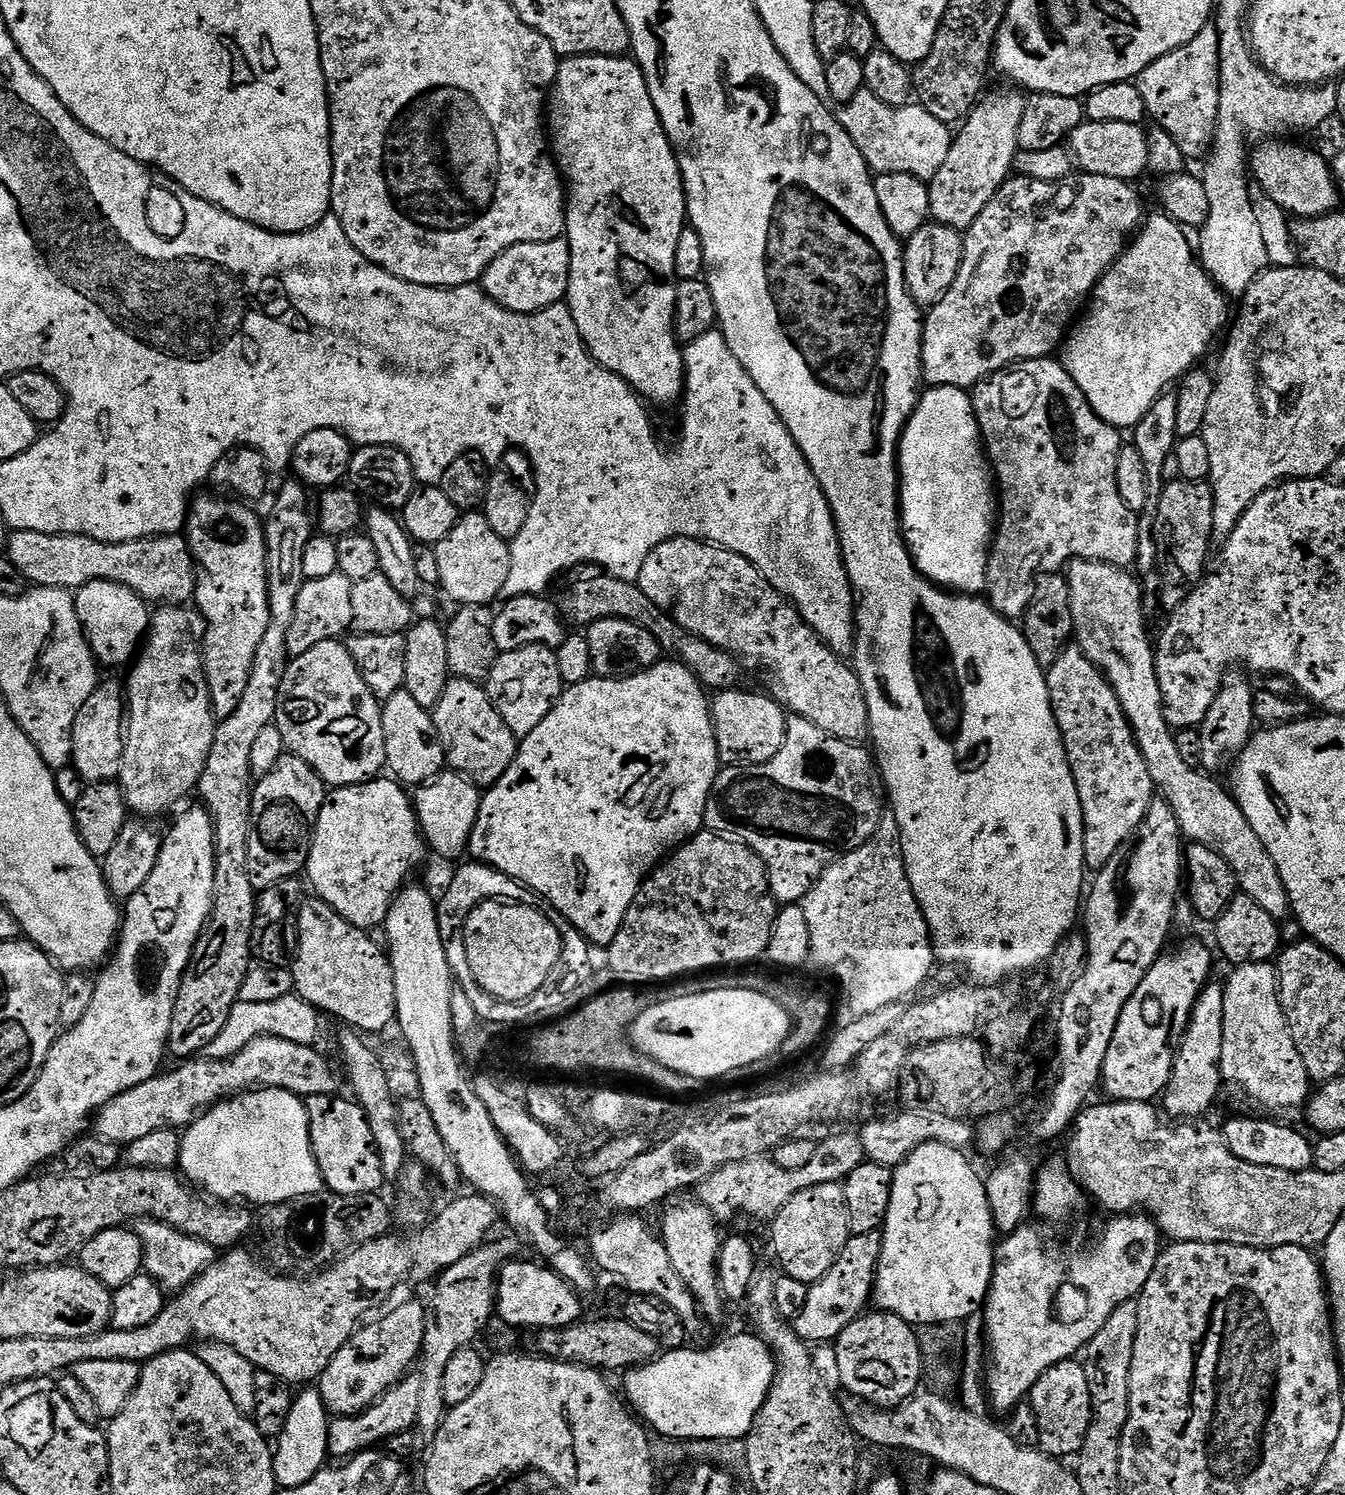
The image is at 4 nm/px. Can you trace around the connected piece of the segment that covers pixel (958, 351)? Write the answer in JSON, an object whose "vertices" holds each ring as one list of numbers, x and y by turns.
{"vertices":[[1019,174,1013,175,1005,180,1004,185,998,189,992,201,986,206,986,210,982,210,982,214,978,214,976,221,968,227,966,235,963,237,964,253,961,256,961,266,957,277,954,278,953,284,949,289,946,289,937,303,927,309,926,315,923,317,924,337,922,338,920,371,925,385,934,388,950,386,968,390,988,376,993,376,995,372,1000,372,1019,361,1042,360,1051,357,1055,353,1052,351,1059,344,1061,347,1065,343,1066,337,1073,327,1072,315,1076,311,1079,313,1085,307,1086,301,1096,288,1096,283,1104,277,1108,267,1124,253,1130,237,1142,223,1140,196,1132,189,1134,187,1129,181,1087,174,1076,175,1069,174,1062,180,1039,180]]}

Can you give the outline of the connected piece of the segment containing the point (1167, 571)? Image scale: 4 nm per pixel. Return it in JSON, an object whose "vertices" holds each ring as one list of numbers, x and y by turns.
{"vertices":[[1174,478,1159,489,1160,501,1156,504,1156,521,1152,536,1156,539,1156,568,1160,571,1160,604,1174,610,1190,591,1190,583,1199,581,1209,563,1208,543,1214,540,1214,494,1211,483]]}

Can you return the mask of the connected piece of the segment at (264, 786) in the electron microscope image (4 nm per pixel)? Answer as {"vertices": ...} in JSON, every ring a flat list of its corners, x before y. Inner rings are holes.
{"vertices":[[291,754,280,756,274,770,255,781,252,809,248,815,246,870,256,890,282,884,305,871,312,845,312,830,316,827,325,799,323,778,302,762,302,758]]}

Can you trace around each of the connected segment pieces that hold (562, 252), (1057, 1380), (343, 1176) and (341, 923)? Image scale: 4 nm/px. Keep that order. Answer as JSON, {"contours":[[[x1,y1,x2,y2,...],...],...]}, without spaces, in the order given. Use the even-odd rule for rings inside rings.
{"contours":[[[567,239,519,244,506,250,484,272,485,295,511,312,540,312,567,297,570,282,570,246]],[[1079,1359,1063,1360,1046,1370,1030,1393,1032,1416,1036,1419,1036,1432,1040,1435,1039,1451,1053,1458,1075,1457,1082,1450,1082,1442,1090,1430,1092,1399,1086,1382,1086,1370]],[[340,1094,309,1096,304,1100,308,1115,310,1146,318,1162,324,1188,334,1196,377,1194,386,1184,382,1170,382,1158,370,1130,370,1122,363,1108,355,1099,343,1100]],[[308,898,296,912,296,939,290,961,292,988,297,996,364,1034,380,1032,396,1019,392,961,368,936,365,929,346,922,325,900]]]}

